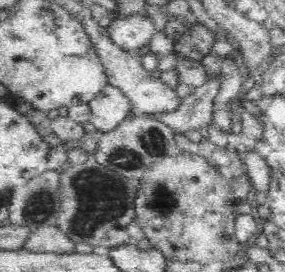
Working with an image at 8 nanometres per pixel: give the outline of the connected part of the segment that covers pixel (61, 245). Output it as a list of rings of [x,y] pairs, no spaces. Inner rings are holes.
[[[56,224],[35,226],[22,248],[30,252],[55,252],[58,254],[75,252],[75,244]]]

